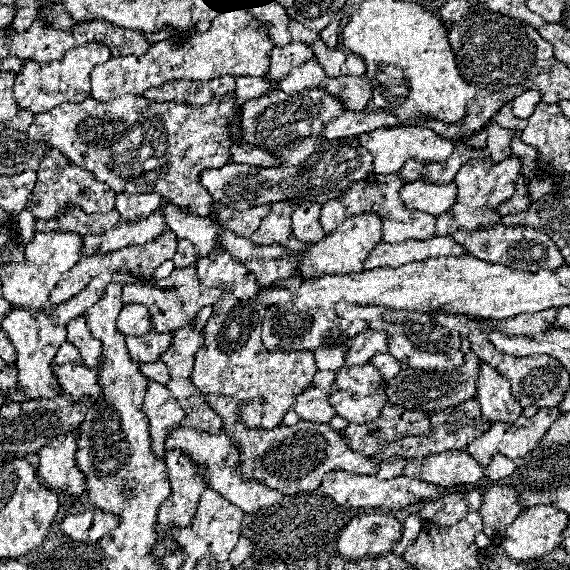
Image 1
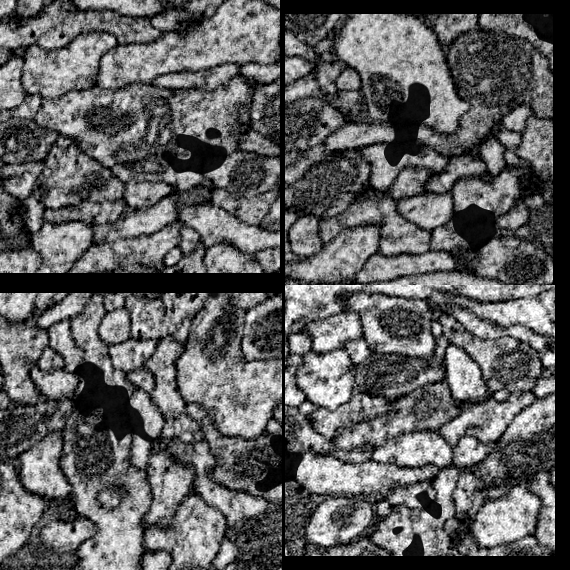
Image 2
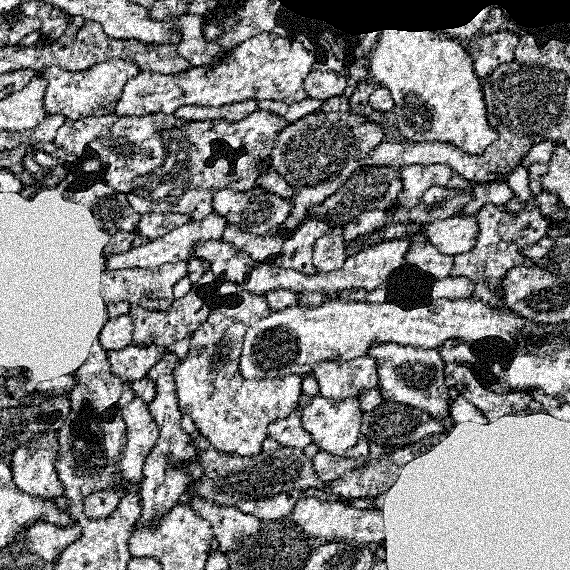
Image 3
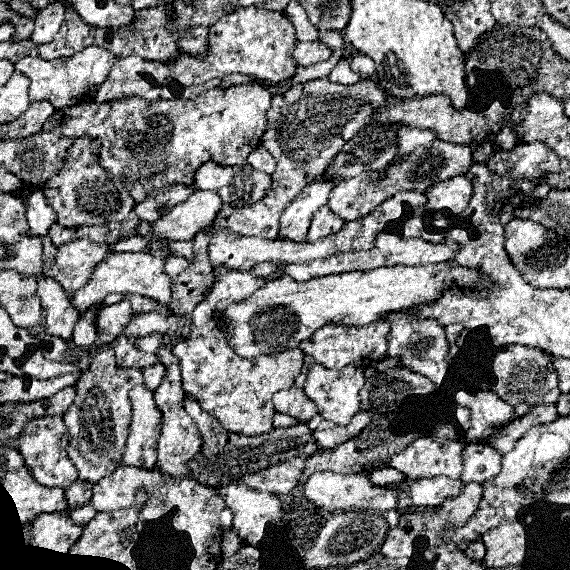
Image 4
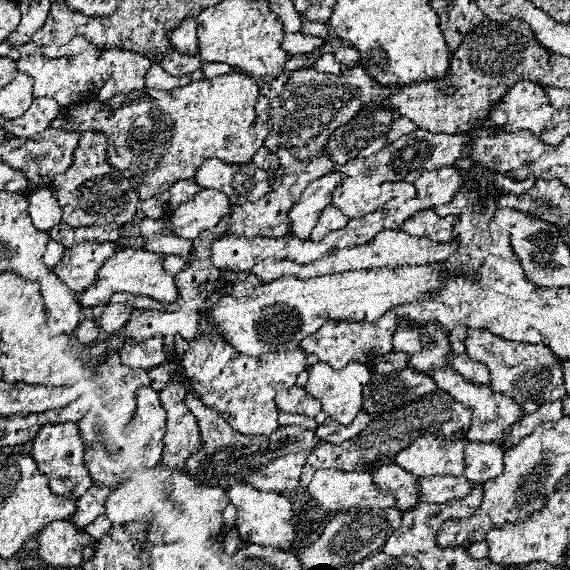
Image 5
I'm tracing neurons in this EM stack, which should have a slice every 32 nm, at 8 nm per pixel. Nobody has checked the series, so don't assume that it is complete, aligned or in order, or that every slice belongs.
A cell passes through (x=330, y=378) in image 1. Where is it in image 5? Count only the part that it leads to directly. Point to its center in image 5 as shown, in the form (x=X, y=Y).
(x=295, y=400)

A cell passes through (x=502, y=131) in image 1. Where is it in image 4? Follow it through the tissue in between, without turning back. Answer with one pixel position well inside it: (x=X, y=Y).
(x=506, y=139)

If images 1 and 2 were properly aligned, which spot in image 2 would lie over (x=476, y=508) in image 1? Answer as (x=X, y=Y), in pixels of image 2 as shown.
(x=447, y=493)

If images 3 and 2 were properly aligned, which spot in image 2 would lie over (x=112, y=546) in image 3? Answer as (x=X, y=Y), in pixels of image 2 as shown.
(x=124, y=539)

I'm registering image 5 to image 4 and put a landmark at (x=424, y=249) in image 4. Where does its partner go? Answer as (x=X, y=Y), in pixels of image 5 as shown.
(x=428, y=247)

